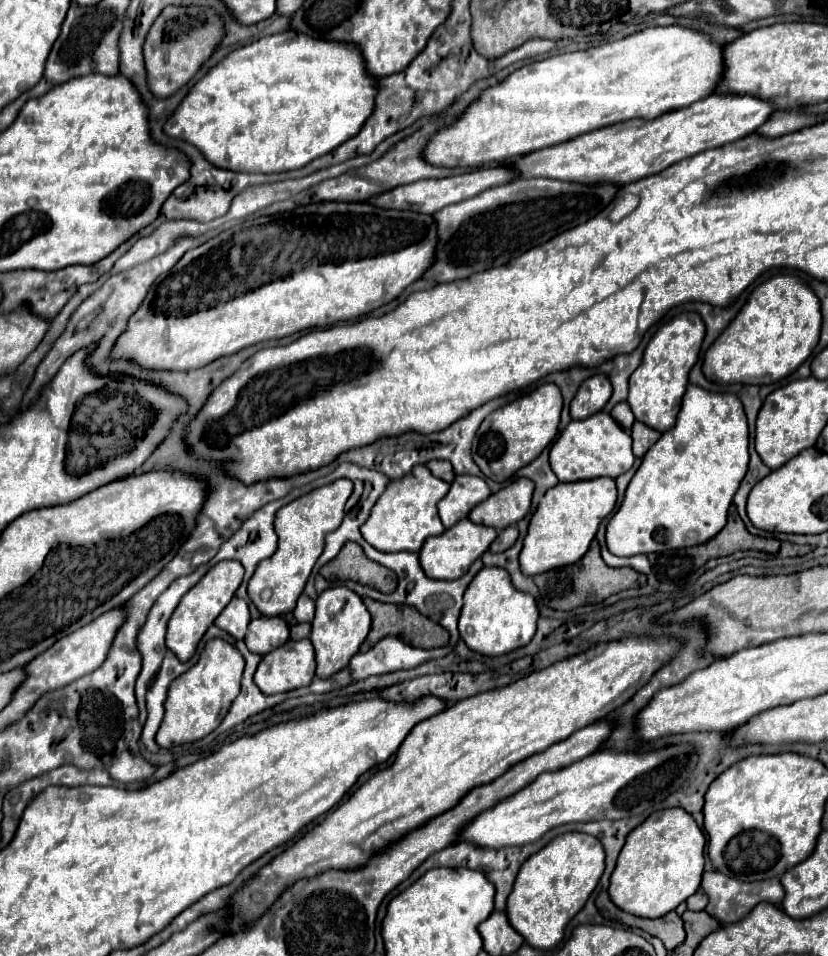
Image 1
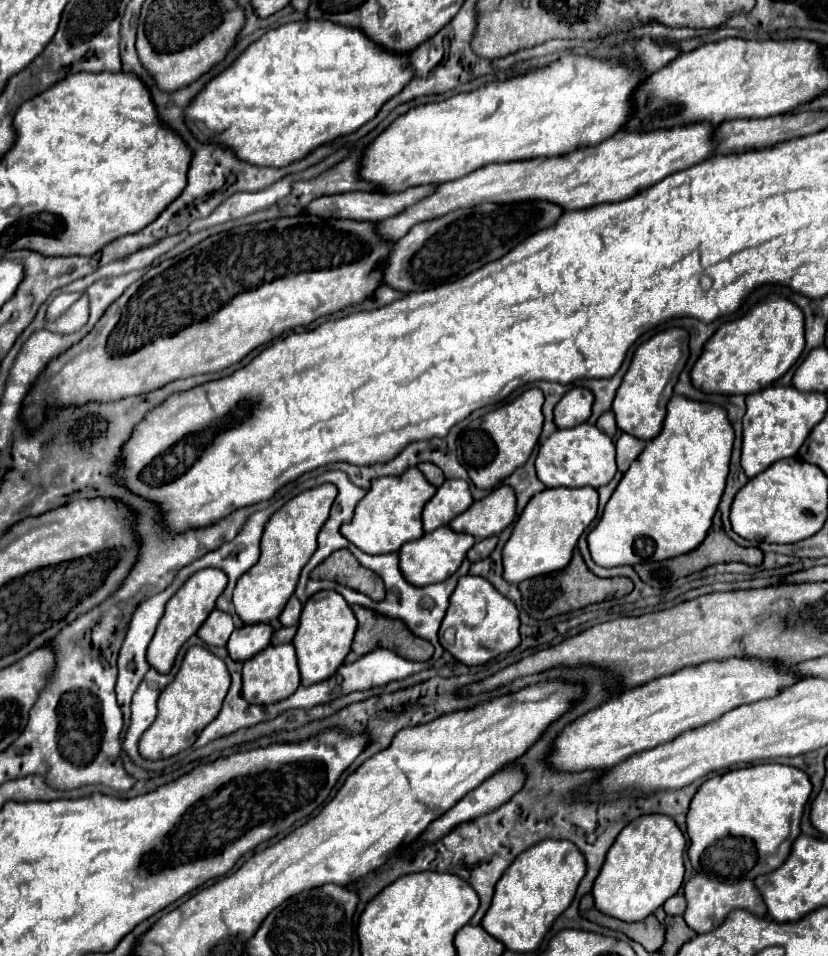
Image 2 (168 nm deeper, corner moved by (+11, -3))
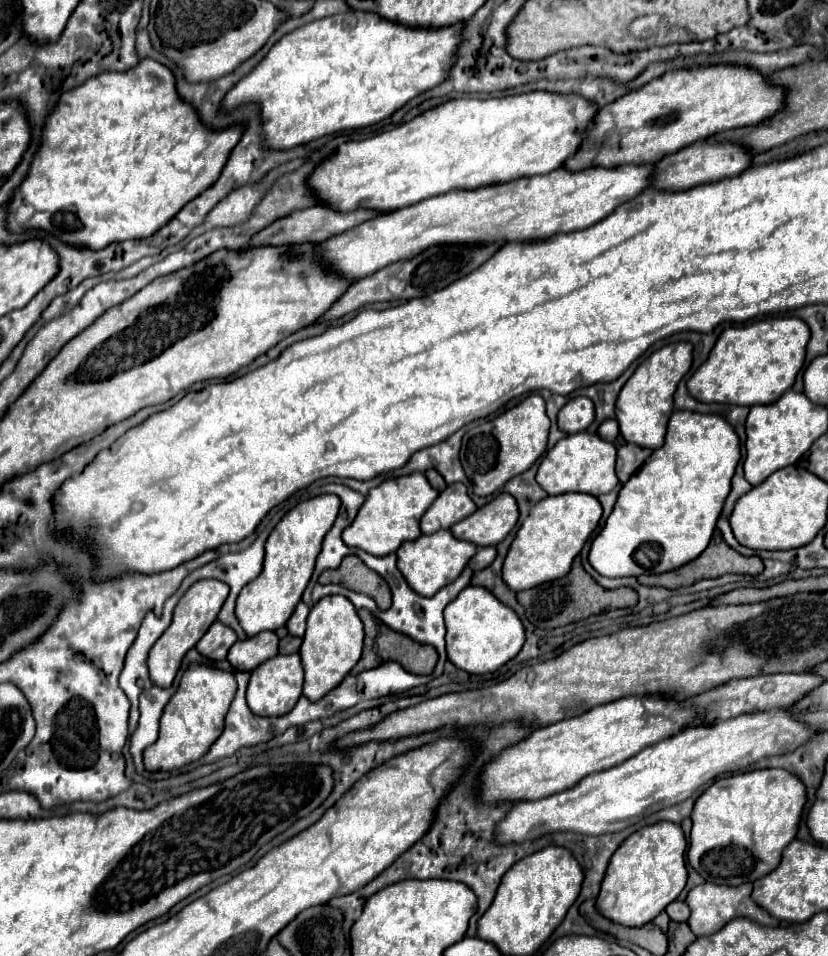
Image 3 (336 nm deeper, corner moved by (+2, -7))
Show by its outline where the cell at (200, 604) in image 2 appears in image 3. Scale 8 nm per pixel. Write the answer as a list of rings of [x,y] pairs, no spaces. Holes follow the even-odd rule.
[[[199,580],[183,594],[183,598],[177,602],[177,606],[173,610],[171,626],[163,632],[163,636],[149,650],[147,668],[149,668],[149,678],[155,686],[169,688],[173,684],[183,656],[201,640],[201,636],[207,632],[207,628],[217,620],[217,614],[223,606],[227,594],[229,594],[229,586],[219,580]]]

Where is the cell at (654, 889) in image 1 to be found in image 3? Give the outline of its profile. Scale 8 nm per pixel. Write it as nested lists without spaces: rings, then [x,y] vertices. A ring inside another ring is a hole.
[[[657,822],[633,832],[609,860],[601,892],[597,896],[597,910],[605,918],[629,928],[651,922],[685,888],[685,850],[687,842],[679,824]],[[609,896],[613,896],[613,902],[609,902]]]

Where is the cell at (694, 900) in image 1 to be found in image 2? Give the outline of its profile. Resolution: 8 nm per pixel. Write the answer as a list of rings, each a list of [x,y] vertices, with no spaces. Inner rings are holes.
[[[672,896],[672,900],[664,902],[664,910],[666,910],[666,914],[672,914],[672,916],[682,914],[686,910],[686,898],[684,896]]]

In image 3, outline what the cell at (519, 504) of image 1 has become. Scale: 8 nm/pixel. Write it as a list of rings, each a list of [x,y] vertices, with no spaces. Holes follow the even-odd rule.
[[[501,492],[449,530],[455,538],[473,542],[475,546],[495,546],[513,530],[517,518],[517,502],[507,492]]]

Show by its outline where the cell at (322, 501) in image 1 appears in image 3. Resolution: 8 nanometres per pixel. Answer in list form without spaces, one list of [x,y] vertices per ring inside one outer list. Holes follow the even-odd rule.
[[[323,494],[297,504],[273,528],[265,544],[263,572],[241,590],[235,606],[235,616],[247,636],[255,636],[257,632],[277,630],[285,626],[313,574],[321,542],[329,532],[329,528],[333,526],[337,512],[339,512],[337,496]]]

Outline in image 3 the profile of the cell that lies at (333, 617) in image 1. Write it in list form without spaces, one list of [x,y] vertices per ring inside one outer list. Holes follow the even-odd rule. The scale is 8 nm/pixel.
[[[325,596],[321,598],[309,612],[307,632],[301,644],[301,660],[305,668],[303,696],[311,702],[323,698],[329,690],[333,690],[359,662],[363,650],[363,622],[357,616],[357,610],[345,596]]]

